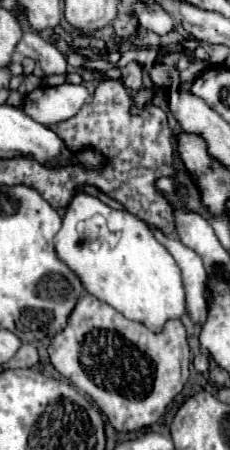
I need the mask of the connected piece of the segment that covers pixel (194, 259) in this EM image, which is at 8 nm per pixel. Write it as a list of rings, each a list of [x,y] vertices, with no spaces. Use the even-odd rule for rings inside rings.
[[[155,231],[155,237],[159,239],[159,243],[163,243],[167,247],[167,251],[173,255],[173,259],[177,261],[179,269],[181,269],[181,279],[185,285],[185,295],[187,295],[187,309],[189,315],[195,323],[203,323],[203,319],[207,317],[207,299],[205,299],[205,283],[207,283],[207,271],[203,267],[203,259],[189,247],[185,247],[177,235],[169,235],[165,237],[161,231]]]

